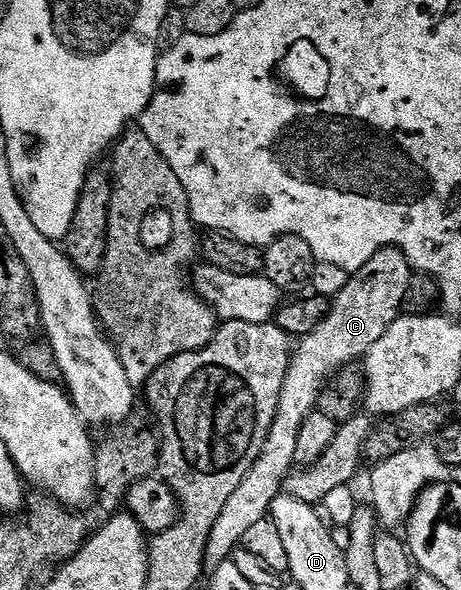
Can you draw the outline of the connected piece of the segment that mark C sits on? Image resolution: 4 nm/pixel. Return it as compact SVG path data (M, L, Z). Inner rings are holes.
M381 249L363 267L350 276L347 287L332 298L327 319L315 327L305 337L300 338L289 362L289 370L283 379L283 391L279 395L279 407L267 443L259 451L259 459L247 471L247 479L239 483L231 499L223 506L215 527L211 529L211 539L207 541L205 568L212 571L224 561L230 560L242 548L249 528L264 517L270 516L277 497L282 496L285 480L294 472L295 443L299 443L299 431L303 423L317 409L317 400L326 384L351 364L360 362L365 354L383 339L383 335L402 316L403 295L407 295L407 283L415 276L415 270L401 249Z

